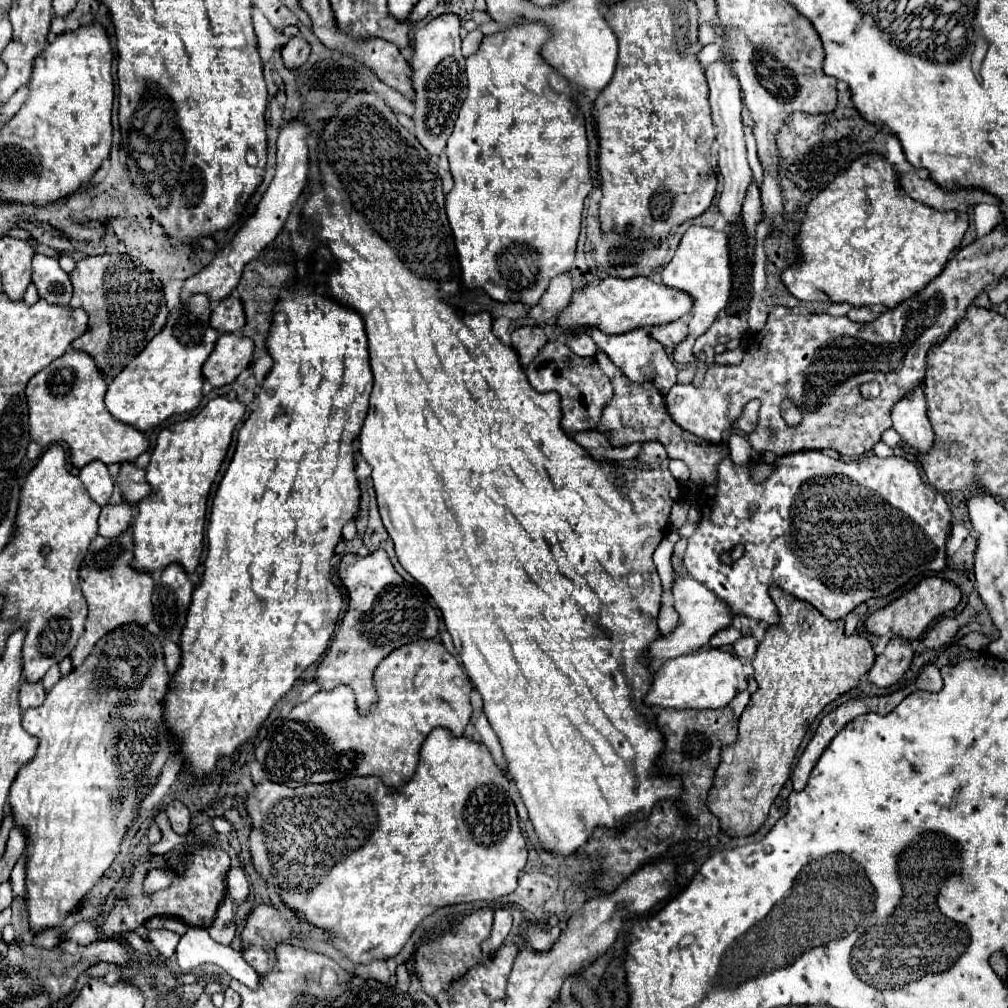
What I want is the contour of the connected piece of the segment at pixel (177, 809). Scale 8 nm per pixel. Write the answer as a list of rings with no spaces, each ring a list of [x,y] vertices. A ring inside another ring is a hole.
[[[172,800],[168,806],[166,806],[166,816],[170,820],[170,826],[174,826],[174,830],[188,830],[188,818],[190,818],[190,812],[188,808],[180,802],[180,800]]]

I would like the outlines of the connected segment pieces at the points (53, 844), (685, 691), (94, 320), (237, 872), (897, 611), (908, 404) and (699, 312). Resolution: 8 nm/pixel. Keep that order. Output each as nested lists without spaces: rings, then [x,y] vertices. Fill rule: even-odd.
[[[126,624],[120,626],[118,630],[114,628],[112,632],[108,632],[104,638],[98,640],[96,648],[92,650],[92,654],[82,662],[80,668],[74,668],[68,676],[62,676],[60,682],[46,694],[46,700],[42,706],[36,708],[28,708],[22,714],[22,726],[26,732],[34,734],[40,738],[38,744],[38,752],[34,756],[34,760],[30,760],[30,764],[24,764],[10,788],[10,806],[12,806],[12,814],[14,820],[18,824],[26,826],[26,836],[28,836],[28,864],[26,864],[26,898],[28,898],[28,912],[30,912],[30,926],[34,932],[42,932],[46,928],[60,928],[66,920],[66,916],[72,914],[72,910],[78,906],[78,902],[82,900],[82,896],[98,882],[98,878],[106,872],[106,868],[114,862],[116,854],[118,854],[118,846],[122,842],[122,836],[128,828],[130,818],[134,816],[138,804],[142,802],[142,798],[148,794],[148,790],[156,784],[156,778],[164,766],[164,762],[170,756],[170,734],[168,728],[162,720],[162,696],[166,694],[170,676],[166,670],[166,660],[162,654],[162,640],[150,632],[144,630],[144,626],[140,624]],[[124,738],[124,752],[118,750],[120,740]]]
[[[700,648],[672,658],[656,670],[654,684],[646,694],[646,704],[664,708],[722,708],[746,688],[748,676],[736,654],[720,648]]]
[[[122,254],[86,256],[76,264],[70,278],[74,286],[70,306],[84,308],[90,318],[88,330],[72,342],[72,348],[94,356],[98,368],[110,382],[136,354],[144,350],[168,318],[160,278]]]
[[[242,868],[228,870],[228,894],[230,894],[232,900],[236,900],[236,902],[246,900],[248,888],[250,888],[250,884],[248,884]]]
[[[928,576],[928,578],[920,580],[912,590],[904,592],[900,598],[890,602],[888,606],[884,606],[884,608],[876,610],[874,614],[870,614],[866,618],[866,630],[872,632],[872,634],[878,634],[878,636],[892,638],[892,634],[894,634],[894,636],[902,636],[906,640],[916,640],[916,638],[920,638],[924,634],[924,630],[936,618],[942,618],[946,612],[954,610],[958,606],[960,598],[962,598],[960,588],[954,582],[942,580],[938,576]]]
[[[922,388],[904,396],[892,408],[892,428],[916,454],[926,454],[930,446],[934,446],[934,430],[926,416],[926,400]]]
[[[690,226],[672,260],[666,264],[666,268],[662,270],[662,282],[666,286],[678,288],[688,292],[694,298],[694,308],[692,308],[692,318],[690,318],[690,336],[674,348],[674,360],[676,362],[692,362],[694,354],[692,354],[692,346],[694,340],[704,334],[710,324],[716,320],[716,314],[720,310],[724,310],[724,306],[730,300],[732,294],[732,268],[730,268],[730,252],[728,252],[728,236],[722,230],[714,230],[710,226]]]

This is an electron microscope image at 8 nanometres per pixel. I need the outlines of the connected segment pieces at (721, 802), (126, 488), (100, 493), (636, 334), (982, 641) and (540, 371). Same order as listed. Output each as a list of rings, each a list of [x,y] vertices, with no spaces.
[[[776,584],[770,586],[770,596],[778,608],[780,620],[778,624],[766,628],[764,640],[758,644],[756,656],[752,660],[758,690],[752,694],[746,710],[740,716],[738,740],[722,748],[722,760],[716,770],[714,788],[708,796],[710,812],[720,818],[722,830],[730,836],[748,836],[762,826],[774,798],[782,790],[784,782],[790,778],[794,756],[808,730],[806,726],[812,724],[820,710],[830,704],[838,694],[850,692],[854,686],[858,686],[860,678],[872,668],[876,658],[874,648],[866,638],[862,638],[860,634],[844,634],[844,620],[826,620],[826,616],[822,616],[812,604],[790,596],[788,592],[776,588]]]
[[[134,462],[122,464],[116,482],[122,486],[122,494],[130,504],[138,504],[152,490],[146,480],[146,470],[138,468]]]
[[[92,460],[90,464],[86,464],[80,470],[80,480],[84,482],[88,494],[92,496],[94,502],[98,502],[100,506],[104,506],[110,496],[112,496],[112,478],[108,472],[108,466],[102,464],[100,460]]]
[[[590,328],[590,336],[592,340],[598,344],[600,350],[604,350],[608,354],[608,358],[632,380],[632,382],[654,382],[656,388],[660,388],[662,394],[666,394],[674,384],[677,383],[678,370],[669,359],[665,348],[662,344],[658,344],[658,340],[654,340],[646,328],[636,328],[632,332],[626,334],[604,334],[600,332],[600,328]]]
[[[970,632],[970,634],[962,636],[962,638],[958,640],[958,644],[966,646],[966,648],[970,648],[970,650],[982,650],[982,648],[986,648],[986,646],[990,644],[990,638],[988,638],[986,634],[980,634],[980,632]]]
[[[554,340],[548,342],[546,348],[542,350],[542,354],[526,368],[526,376],[530,380],[530,384],[538,390],[538,392],[558,392],[562,398],[562,428],[566,430],[568,436],[574,436],[578,432],[588,432],[588,430],[596,430],[598,420],[602,418],[602,410],[604,406],[612,400],[614,390],[612,384],[608,380],[608,376],[600,370],[598,362],[594,358],[582,358],[576,356],[564,342]]]

